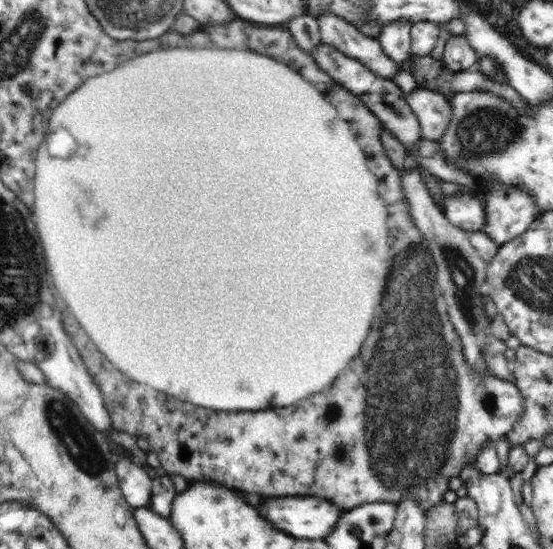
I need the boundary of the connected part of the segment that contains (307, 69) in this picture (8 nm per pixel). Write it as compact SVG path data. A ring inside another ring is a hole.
M237 18L237 20L231 22L231 50L233 50L233 48L239 48L239 42L245 44L245 48L249 46L249 50L253 50L253 52L267 54L267 56L271 56L271 58L275 58L275 60L277 60L277 58L283 60L291 70L295 70L295 72L301 74L305 80L309 80L309 82L311 82L311 84L313 84L313 86L315 86L315 88L337 108L339 116L341 116L343 120L349 122L351 130L357 134L357 142L361 144L361 148L363 148L365 152L369 152L369 156L373 156L373 160L369 160L369 168L373 168L373 172L377 172L377 176L381 176L381 188L379 188L379 192L381 192L381 198L383 198L383 202L385 202L385 206L387 206L387 212L389 212L387 224L395 224L395 226L397 226L397 228L395 228L397 238L393 240L393 236L391 236L391 242L395 242L395 244L391 244L391 250L393 250L393 254L397 255L393 258L393 268L391 268L391 272L389 272L385 296L383 296L383 300L381 300L381 312L385 312L385 316L381 316L381 312L377 312L377 324L373 324L373 330L369 332L369 336L367 336L367 340L365 340L365 344L363 344L361 356L355 358L357 374L355 374L353 378L337 378L333 384L329 384L329 388L325 388L325 392L317 392L317 396L309 396L309 400L301 400L301 404L289 404L289 408L265 408L265 412L213 412L213 410L199 410L199 412L195 414L195 420L191 420L191 422L187 424L187 428L189 428L189 436L187 436L187 438L177 438L177 430L169 430L169 438L171 438L171 434L175 434L175 440L171 442L171 452L169 452L169 458L167 458L167 460L165 460L167 430L161 430L161 428L165 428L165 426L155 424L153 420L143 420L143 408L153 408L153 412L155 412L155 408L159 408L159 404L163 402L163 406L173 406L173 412L175 412L173 418L177 420L177 410L175 410L175 408L177 408L177 402L179 402L177 398L173 398L173 396L167 398L165 394L159 394L159 392L147 388L145 384L129 384L129 380L123 380L123 396L107 396L107 398L105 398L105 406L109 411L109 415L111 415L113 428L117 431L126 432L134 436L140 434L144 438L147 438L149 451L155 452L158 455L160 466L163 467L169 475L177 474L177 476L184 476L188 481L213 480L213 482L225 484L225 486L229 486L229 488L241 488L241 490L245 490L245 492L255 492L255 494L263 494L263 496L315 496L316 498L324 498L329 502L334 502L338 508L344 510L344 512L353 510L353 508L357 508L357 506L361 506L361 504L385 501L397 505L401 500L414 500L422 510L427 513L429 508L437 506L437 504L444 500L443 496L445 496L445 492L450 490L449 480L455 478L455 476L458 477L461 470L465 468L467 462L476 460L485 442L489 442L489 440L490 442L495 442L495 440L507 436L508 432L516 423L516 420L523 414L524 396L521 396L521 391L517 388L514 381L499 379L491 374L487 375L487 378L485 378L485 375L479 375L477 371L473 371L473 369L469 367L469 363L467 363L464 356L464 349L461 346L461 337L457 336L457 330L455 330L452 322L449 322L450 316L447 312L447 305L442 289L435 279L436 265L432 259L432 254L423 235L418 228L414 226L411 208L409 207L409 203L405 201L405 194L402 192L401 188L401 171L393 166L393 163L390 162L389 157L386 155L385 148L382 147L381 132L383 132L384 126L381 121L379 121L378 116L373 114L373 112L364 105L361 98L343 89L343 87L339 85L339 82L329 77L322 69L319 69L319 66L314 62L314 58L307 55L306 52L303 52L298 47L296 40L290 32L284 31L281 28L257 28L257 26L253 26L253 24L243 22L243 20ZM363 356L365 356L365 358L371 358L371 356L373 356L371 366L367 368L367 372L365 372L365 366L363 366L363 360L361 360ZM147 390L151 390L151 398L153 398L151 402L153 402L153 406L151 406L151 404L149 404L149 406L143 404L143 398L147 396ZM401 410L441 410L441 412L401 412ZM339 418L341 418L341 420L347 420L349 426L341 426L341 432L335 430L335 434L333 434L333 422L337 424Z

